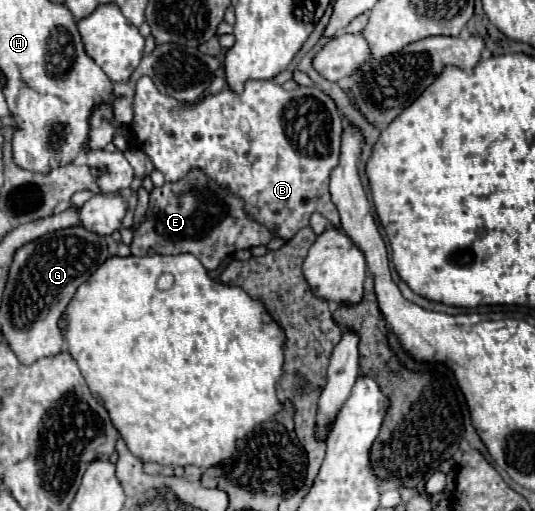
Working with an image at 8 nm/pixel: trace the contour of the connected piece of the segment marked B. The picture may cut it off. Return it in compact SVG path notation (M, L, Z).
M142 76L136 84L130 132L132 146L138 150L142 148L142 152L152 160L154 168L166 176L166 182L180 180L186 176L186 172L200 168L220 188L226 188L228 192L234 192L242 198L246 216L258 220L258 224L264 228L270 228L270 232L284 242L308 226L314 212L322 214L330 226L340 226L336 206L330 200L328 182L330 172L334 166L338 166L340 158L340 142L344 132L342 114L334 100L318 86L298 86L294 90L284 90L272 80L248 80L244 84L244 92L240 94L224 88L218 94L206 94L196 102L180 102L158 92L150 76Z

